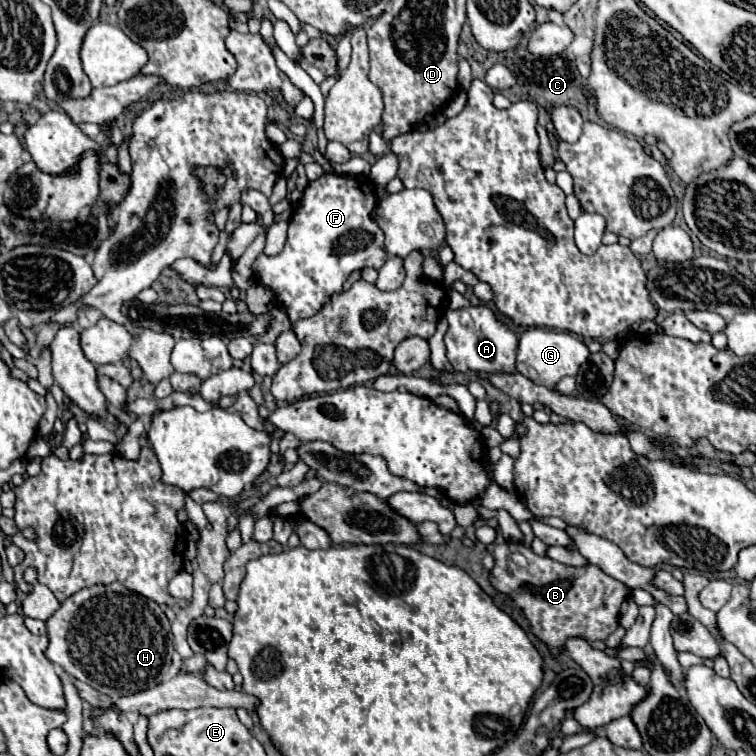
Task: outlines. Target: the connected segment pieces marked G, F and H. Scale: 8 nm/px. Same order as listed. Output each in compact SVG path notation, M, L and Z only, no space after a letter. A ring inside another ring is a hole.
M528 328L520 336L516 370L540 386L556 386L564 376L576 376L578 368L588 360L588 348L566 332L552 332L546 328Z
M326 172L308 182L302 192L300 208L290 218L284 250L276 256L260 254L252 264L256 282L272 290L276 306L286 310L290 322L314 316L334 294L342 292L344 280L354 270L366 266L380 270L386 262L384 234L380 234L372 218L376 202L374 186L368 180Z
M118 582L110 586L84 588L72 594L60 604L56 614L46 622L46 628L50 638L46 658L50 662L60 664L72 678L90 684L92 688L108 694L110 698L130 696L168 680L168 670L172 664L172 652L174 652L168 618L164 616L162 608L156 602L126 590Z

